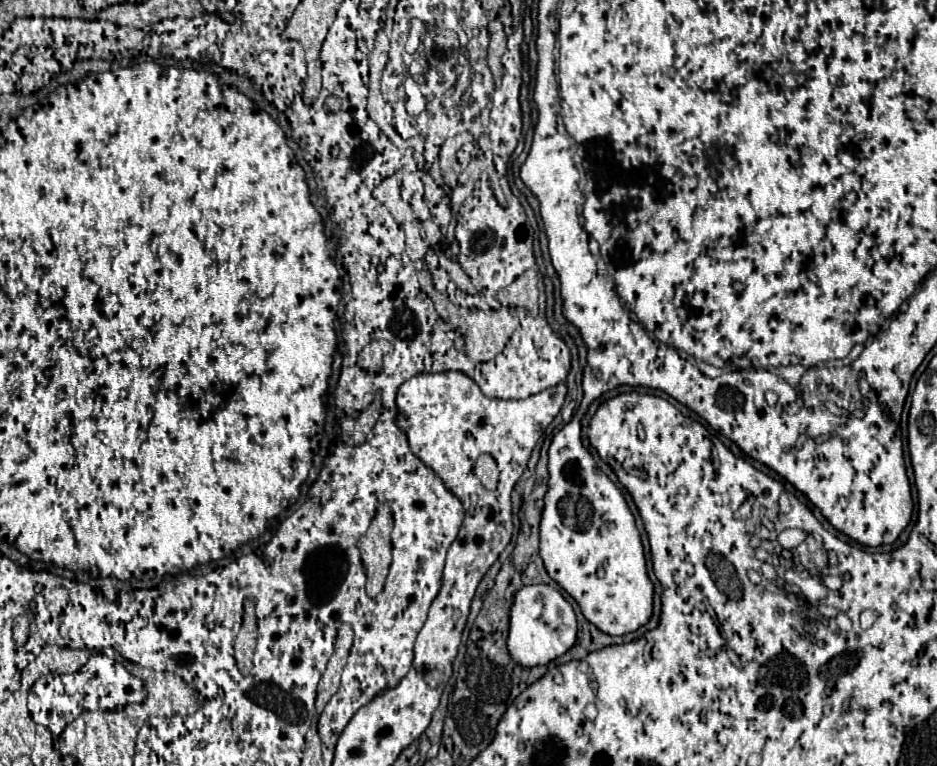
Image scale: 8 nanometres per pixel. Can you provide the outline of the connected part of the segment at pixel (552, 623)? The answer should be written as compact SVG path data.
M551 585L523 587L511 607L511 627L507 647L515 663L523 667L547 665L549 661L565 655L577 643L577 617L571 603Z

